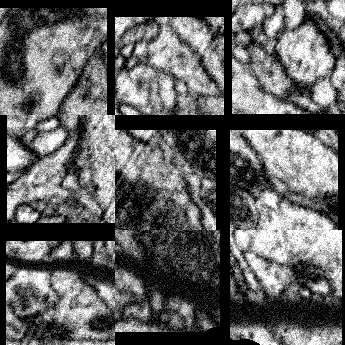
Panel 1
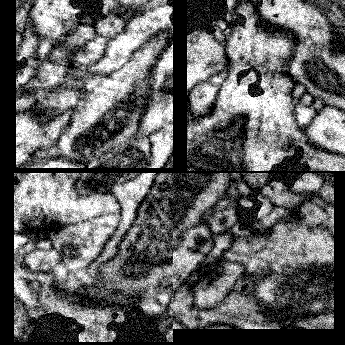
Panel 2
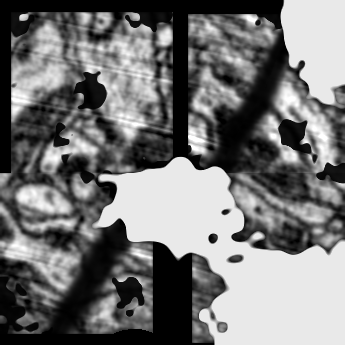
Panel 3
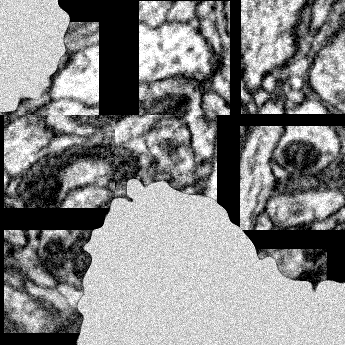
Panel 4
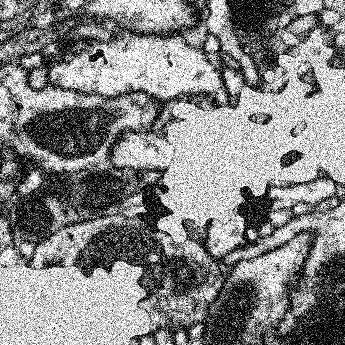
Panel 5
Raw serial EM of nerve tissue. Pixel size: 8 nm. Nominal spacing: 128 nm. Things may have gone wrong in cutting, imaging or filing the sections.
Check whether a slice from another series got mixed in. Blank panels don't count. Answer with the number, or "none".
none

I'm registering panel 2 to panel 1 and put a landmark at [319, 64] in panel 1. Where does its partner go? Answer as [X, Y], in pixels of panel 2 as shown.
[39, 45]

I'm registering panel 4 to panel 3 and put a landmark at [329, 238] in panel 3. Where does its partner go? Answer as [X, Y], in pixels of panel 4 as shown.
[20, 239]

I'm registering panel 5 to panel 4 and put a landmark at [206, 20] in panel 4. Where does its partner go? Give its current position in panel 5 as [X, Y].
[183, 20]

